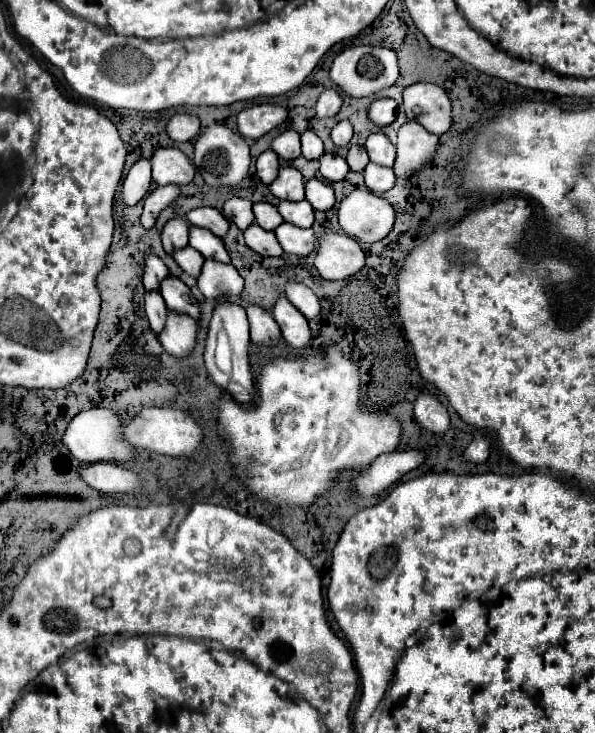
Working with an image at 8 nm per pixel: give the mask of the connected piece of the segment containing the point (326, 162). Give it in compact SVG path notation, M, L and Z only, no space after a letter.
M323 153L319 161L321 161L321 175L327 181L341 181L349 173L347 161L337 153Z

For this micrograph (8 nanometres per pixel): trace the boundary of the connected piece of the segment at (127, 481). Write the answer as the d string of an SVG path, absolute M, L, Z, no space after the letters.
M105 461L85 465L81 479L101 493L129 493L141 487L141 479L135 473Z

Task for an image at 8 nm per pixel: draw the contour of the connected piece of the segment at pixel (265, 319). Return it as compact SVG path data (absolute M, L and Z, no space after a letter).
M247 305L247 319L251 325L251 341L259 345L275 345L281 339L281 329L273 315L259 305Z

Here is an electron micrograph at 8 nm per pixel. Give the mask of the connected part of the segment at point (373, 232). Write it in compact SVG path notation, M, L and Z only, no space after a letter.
M353 189L339 205L341 229L357 241L375 243L393 229L395 211L379 195L363 189Z

